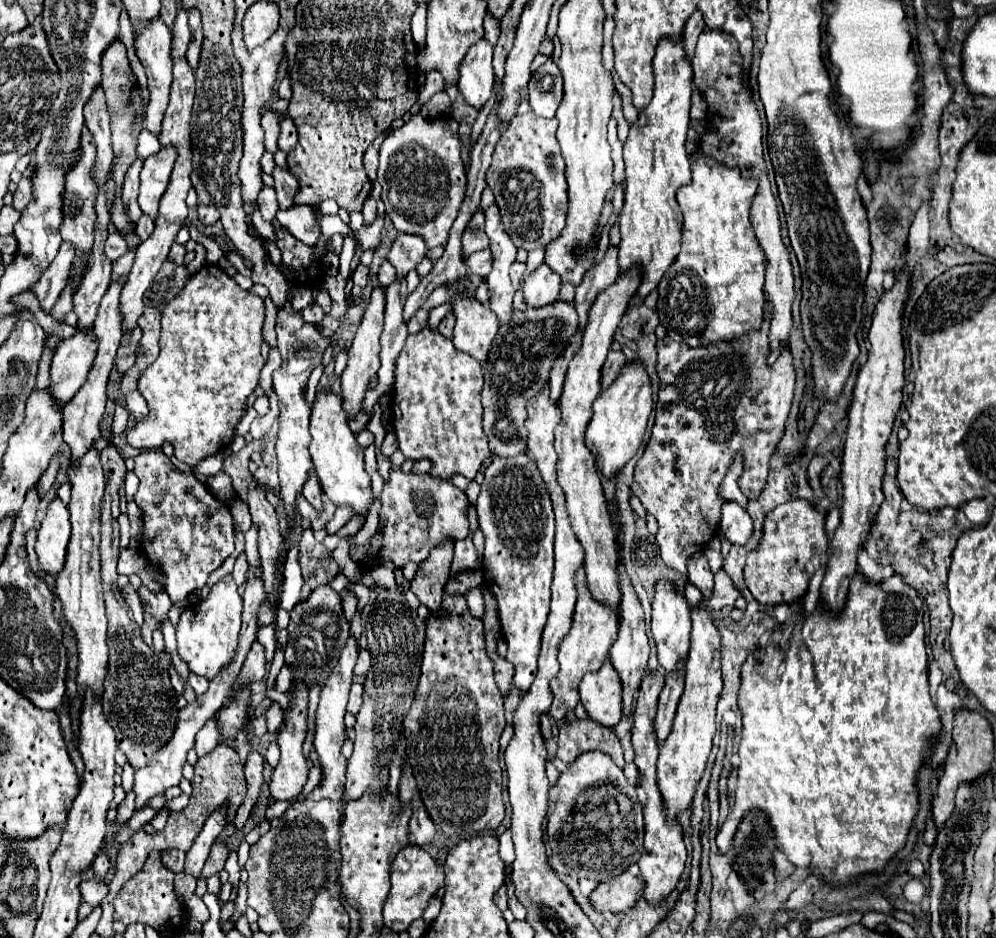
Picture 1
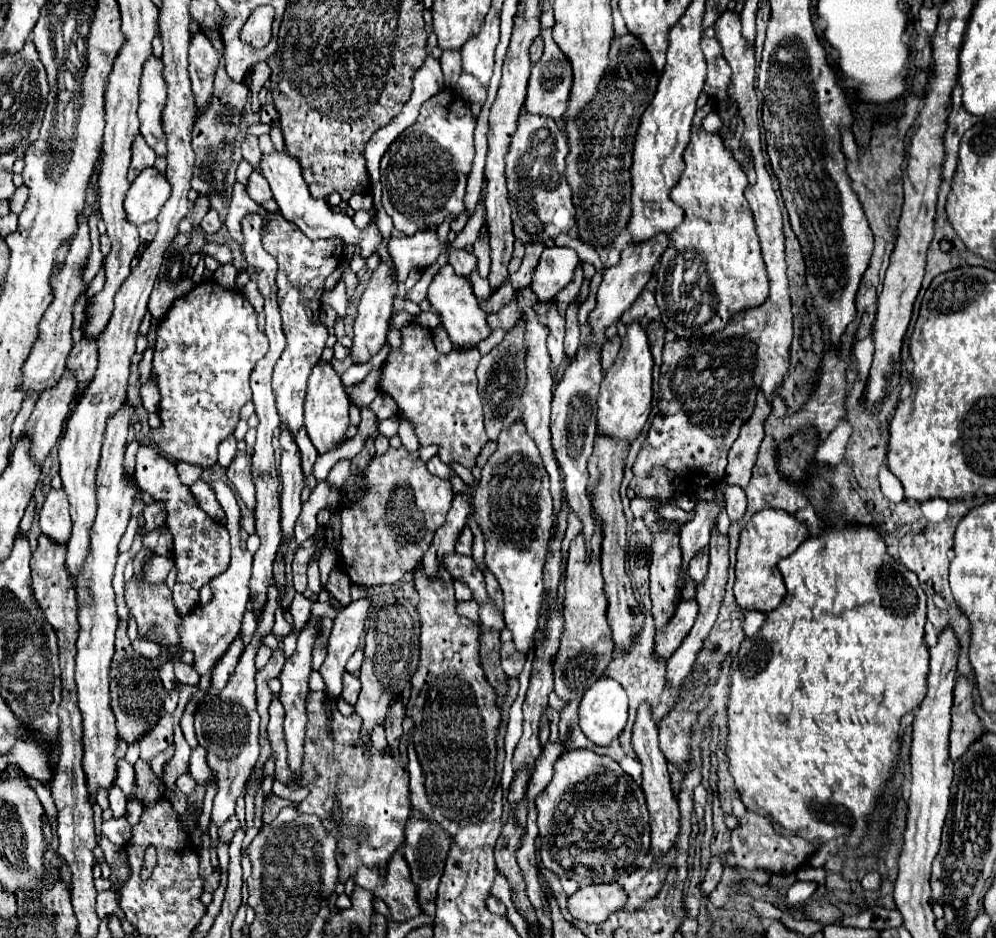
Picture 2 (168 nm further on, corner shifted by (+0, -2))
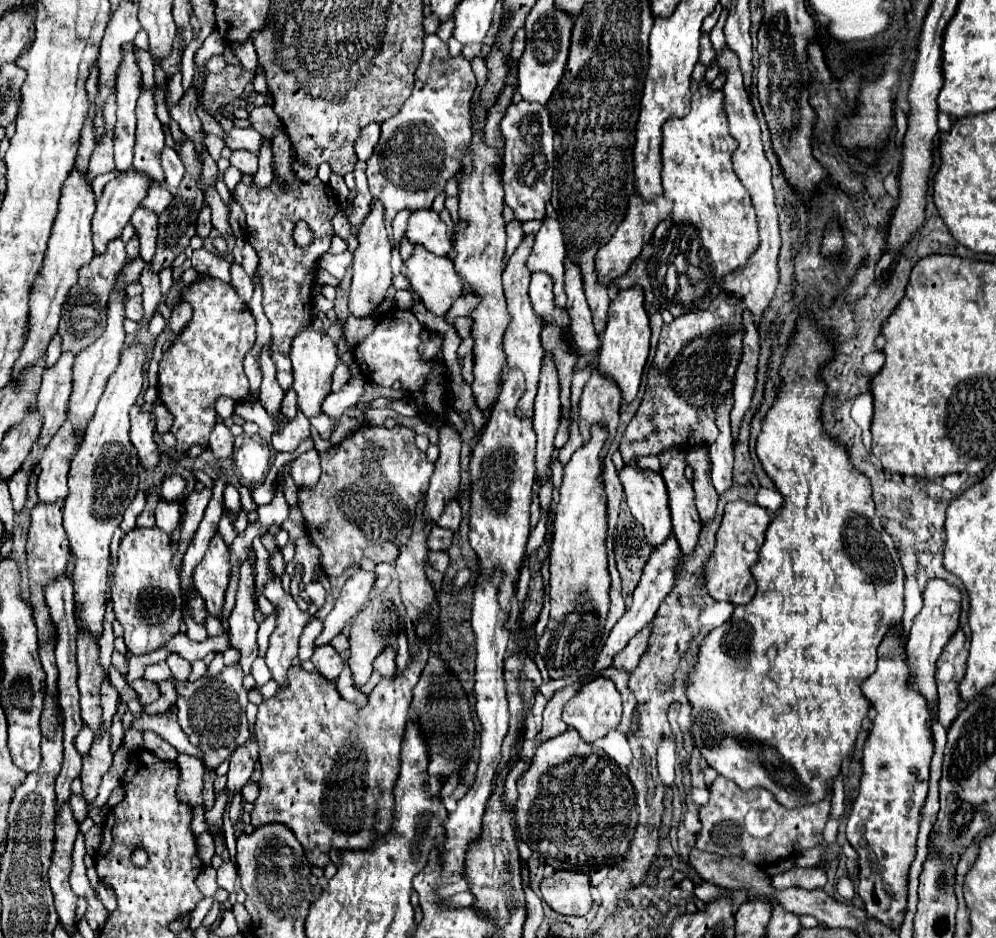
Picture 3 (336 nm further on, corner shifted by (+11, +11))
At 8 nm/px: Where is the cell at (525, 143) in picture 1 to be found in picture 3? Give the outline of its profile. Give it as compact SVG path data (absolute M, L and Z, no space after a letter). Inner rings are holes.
M536 102L510 104L508 112L500 122L502 136L506 140L504 148L504 170L502 182L506 192L506 204L514 210L516 220L542 220L546 216L546 202L552 194L552 126L548 110Z

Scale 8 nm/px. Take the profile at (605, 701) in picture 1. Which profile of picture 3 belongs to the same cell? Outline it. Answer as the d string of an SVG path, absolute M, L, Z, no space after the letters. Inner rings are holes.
M598 676L598 678L592 680L592 682L588 682L588 684L580 690L580 694L576 694L572 700L566 702L566 706L564 706L564 710L562 710L562 720L564 720L570 728L578 730L580 738L582 738L584 742L588 742L588 744L604 738L612 728L616 728L616 726L620 724L620 716L622 716L622 700L620 700L620 694L618 694L618 690L614 688L612 680L602 678L602 676Z

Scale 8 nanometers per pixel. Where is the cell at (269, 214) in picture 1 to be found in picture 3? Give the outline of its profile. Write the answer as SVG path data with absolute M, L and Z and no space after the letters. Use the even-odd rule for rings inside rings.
M236 150L230 156L230 164L236 166L244 174L256 174L258 156L254 152L248 152L248 150Z

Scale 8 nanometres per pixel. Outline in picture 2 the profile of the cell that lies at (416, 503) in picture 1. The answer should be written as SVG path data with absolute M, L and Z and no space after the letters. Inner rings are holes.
M403 447L389 449L383 457L373 457L365 469L369 481L367 495L351 507L341 507L341 567L355 585L367 585L367 589L380 585L399 585L407 571L413 571L425 551L429 549L435 529L439 529L453 503L453 487L447 479L431 475L419 453L409 453Z

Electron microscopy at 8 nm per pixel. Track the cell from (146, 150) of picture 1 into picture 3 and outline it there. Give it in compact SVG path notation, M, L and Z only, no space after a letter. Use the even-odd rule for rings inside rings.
M165 147L162 151L162 169L166 174L166 186L170 190L176 190L182 174L184 174L184 166L180 164L180 156L170 147Z

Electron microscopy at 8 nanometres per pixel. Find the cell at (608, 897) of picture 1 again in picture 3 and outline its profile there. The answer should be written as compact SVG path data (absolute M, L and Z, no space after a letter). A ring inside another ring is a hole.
M556 870L540 882L540 892L542 900L564 916L584 916L592 906L590 882L582 872Z

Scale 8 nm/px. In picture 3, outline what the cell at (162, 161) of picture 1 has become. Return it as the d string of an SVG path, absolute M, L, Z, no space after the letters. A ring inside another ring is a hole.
M132 170L104 186L92 218L92 240L96 254L102 254L108 242L120 236L120 230L130 222L134 210L148 194L148 186L148 180Z

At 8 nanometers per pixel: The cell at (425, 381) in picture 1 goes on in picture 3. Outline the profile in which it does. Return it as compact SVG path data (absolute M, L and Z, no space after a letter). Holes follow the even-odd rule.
M398 308L388 310L388 314L378 320L372 334L368 334L366 340L354 348L354 358L362 374L370 382L378 386L400 386L410 392L420 410L438 412L442 406L440 398L446 392L444 384L446 366L442 362L422 362L418 358L420 328L422 324L412 314L412 310L398 310Z

